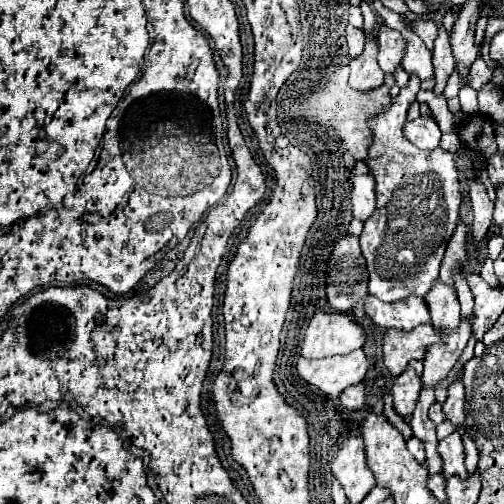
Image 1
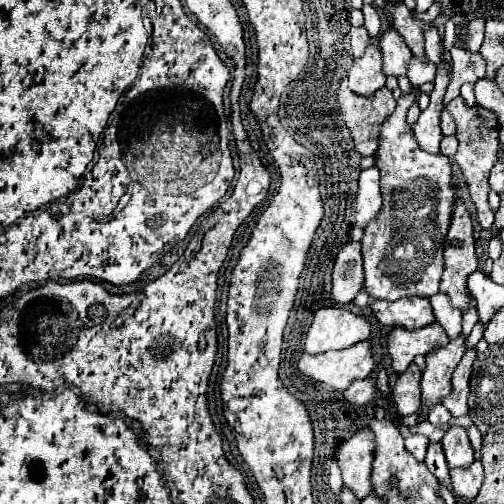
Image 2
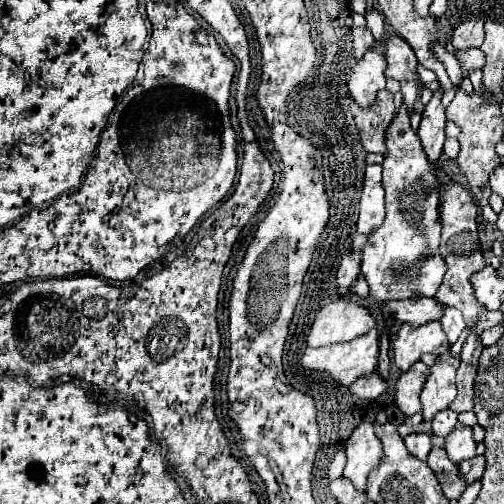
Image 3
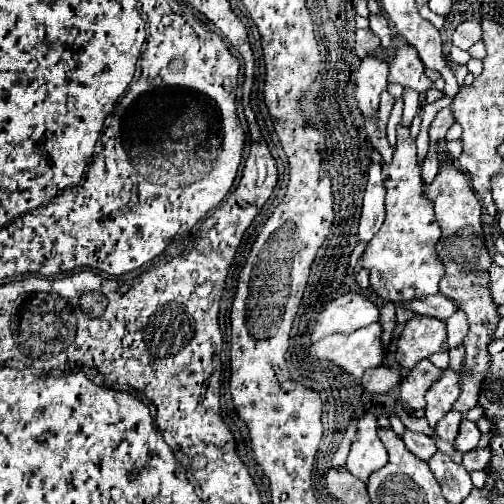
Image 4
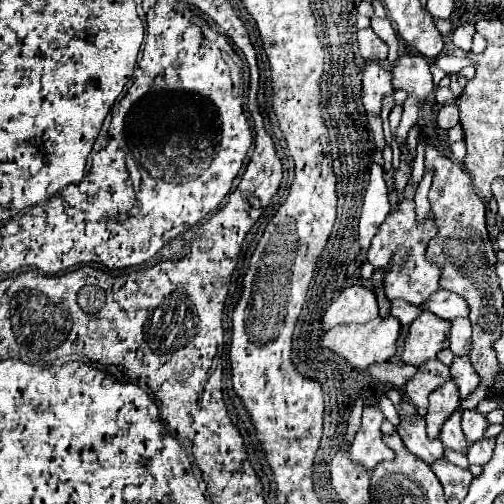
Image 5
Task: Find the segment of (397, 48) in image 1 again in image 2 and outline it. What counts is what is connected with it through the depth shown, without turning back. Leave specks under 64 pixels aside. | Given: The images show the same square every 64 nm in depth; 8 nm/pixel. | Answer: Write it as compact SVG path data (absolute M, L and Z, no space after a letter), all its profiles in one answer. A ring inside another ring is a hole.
M390 28L382 34L380 50L382 50L382 58L384 58L386 76L400 78L400 76L408 74L408 62L412 60L412 52L396 30Z

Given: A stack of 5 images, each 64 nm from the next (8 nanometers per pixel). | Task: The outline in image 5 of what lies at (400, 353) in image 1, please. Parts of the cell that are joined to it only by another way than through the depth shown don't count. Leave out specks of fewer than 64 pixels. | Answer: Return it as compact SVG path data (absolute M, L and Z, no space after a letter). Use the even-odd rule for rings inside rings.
M424 310L414 324L410 324L410 336L404 342L402 360L406 364L422 364L426 360L436 358L436 354L448 346L448 328L452 322L440 320L432 316L432 312Z

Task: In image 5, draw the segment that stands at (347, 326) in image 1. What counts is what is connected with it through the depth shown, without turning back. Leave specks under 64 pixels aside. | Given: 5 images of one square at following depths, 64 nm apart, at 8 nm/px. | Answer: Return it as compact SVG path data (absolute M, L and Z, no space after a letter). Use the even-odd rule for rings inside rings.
M354 285L342 290L328 306L322 318L322 330L330 330L336 324L364 324L378 316L376 294L365 286Z

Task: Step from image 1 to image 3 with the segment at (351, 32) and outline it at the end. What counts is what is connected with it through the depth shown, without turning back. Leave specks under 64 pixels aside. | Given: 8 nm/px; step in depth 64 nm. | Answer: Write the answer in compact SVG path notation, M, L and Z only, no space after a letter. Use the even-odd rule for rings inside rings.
M358 27L352 29L353 51L355 58L362 58L364 52L368 52L368 48L372 48L376 44L372 32L367 27Z

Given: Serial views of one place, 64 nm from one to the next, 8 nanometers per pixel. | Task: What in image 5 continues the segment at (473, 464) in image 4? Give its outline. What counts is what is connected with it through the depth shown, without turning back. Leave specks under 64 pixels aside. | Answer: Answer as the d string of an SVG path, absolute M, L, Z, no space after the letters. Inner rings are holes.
M494 438L478 440L476 444L470 444L470 448L468 448L468 462L484 466L490 460L492 450L494 450Z

